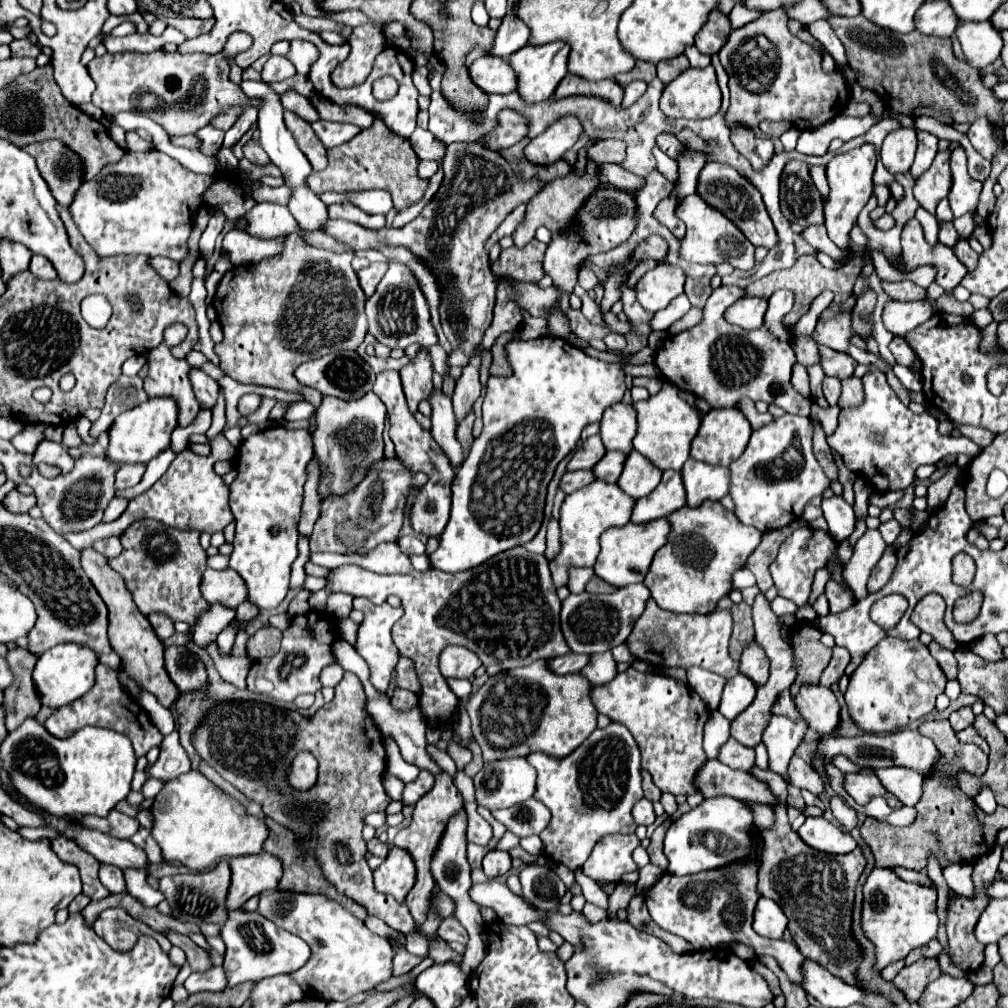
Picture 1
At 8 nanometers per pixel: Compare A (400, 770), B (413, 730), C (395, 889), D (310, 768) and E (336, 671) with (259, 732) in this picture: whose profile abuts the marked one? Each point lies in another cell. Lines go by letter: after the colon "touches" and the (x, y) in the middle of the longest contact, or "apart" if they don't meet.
A: touches (384, 756)
B: touches (371, 716)
C: touches (384, 893)
D: touches (288, 766)
E: touches (340, 680)

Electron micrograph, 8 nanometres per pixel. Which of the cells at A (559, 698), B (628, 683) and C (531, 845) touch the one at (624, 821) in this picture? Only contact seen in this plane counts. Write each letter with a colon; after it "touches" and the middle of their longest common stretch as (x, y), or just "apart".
A: touches (562, 756)
B: touches (633, 738)
C: touches (542, 844)

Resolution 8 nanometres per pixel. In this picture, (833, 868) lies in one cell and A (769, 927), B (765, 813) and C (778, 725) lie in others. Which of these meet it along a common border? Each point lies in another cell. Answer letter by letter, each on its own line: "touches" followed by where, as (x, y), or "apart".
A: touches (779, 908)
B: touches (774, 820)
C: touches (780, 775)

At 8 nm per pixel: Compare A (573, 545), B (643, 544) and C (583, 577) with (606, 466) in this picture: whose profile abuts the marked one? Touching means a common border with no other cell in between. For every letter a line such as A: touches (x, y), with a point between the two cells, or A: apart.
A: touches (606, 480)
B: apart
C: apart

